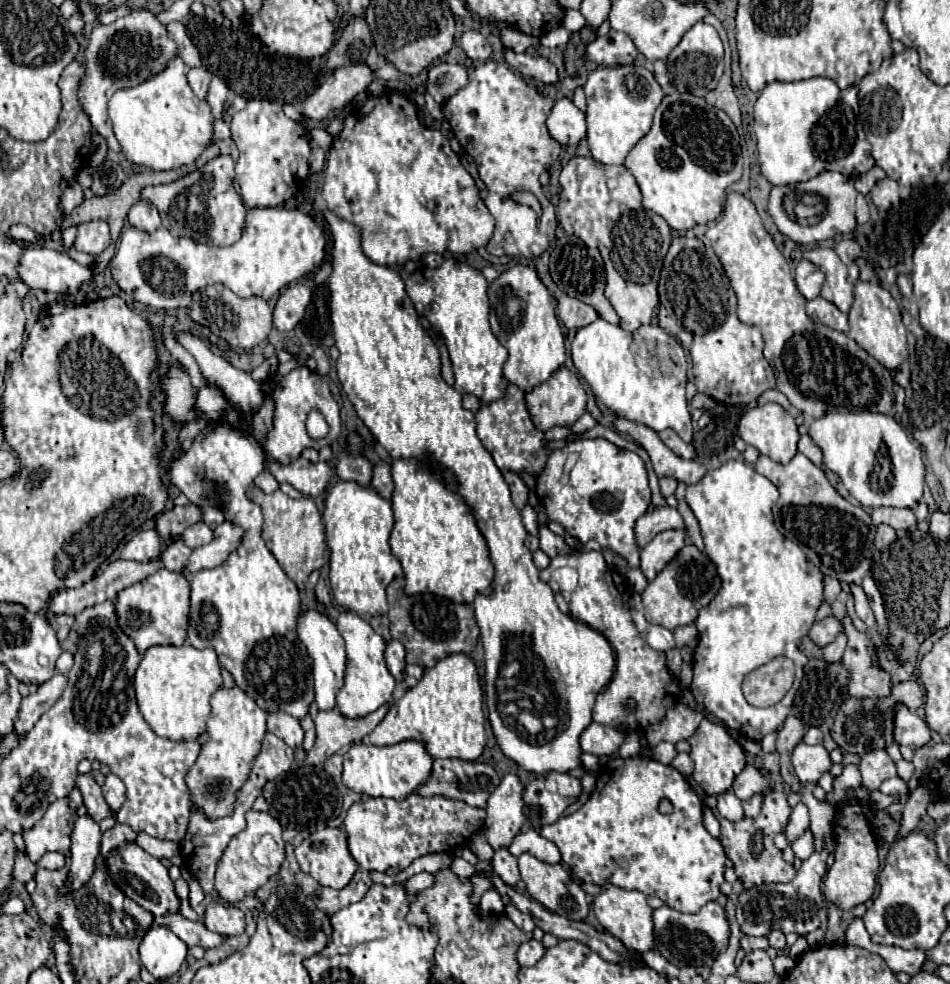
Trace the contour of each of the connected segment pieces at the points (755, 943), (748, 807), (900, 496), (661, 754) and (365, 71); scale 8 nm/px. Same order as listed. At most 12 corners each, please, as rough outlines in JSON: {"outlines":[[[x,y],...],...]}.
{"outlines":[[[742,935],[740,941],[746,953],[754,949],[768,949],[766,937]],[[762,795],[742,801],[746,817],[758,817]],[[892,415],[808,423],[864,507],[916,509],[922,451]],[[658,743],[654,759],[672,763],[676,749],[672,743]],[[366,65],[336,69],[304,105],[322,121],[346,107],[374,79]]]}

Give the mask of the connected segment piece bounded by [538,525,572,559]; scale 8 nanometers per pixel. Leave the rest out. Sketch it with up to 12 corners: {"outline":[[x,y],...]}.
{"outline":[[540,525],[540,549],[552,559],[560,553],[572,553],[560,535]]}

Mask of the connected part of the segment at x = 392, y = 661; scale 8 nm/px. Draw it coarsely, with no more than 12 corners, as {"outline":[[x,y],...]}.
{"outline":[[400,641],[386,645],[386,663],[396,681],[404,677],[404,645]]}

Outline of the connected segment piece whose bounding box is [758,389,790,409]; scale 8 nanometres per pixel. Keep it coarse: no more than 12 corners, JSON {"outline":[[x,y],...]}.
{"outline":[[778,389],[764,391],[758,399],[760,405],[778,403],[788,409],[788,399]]}

